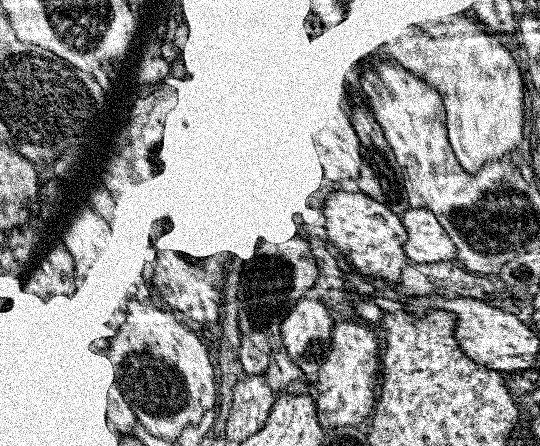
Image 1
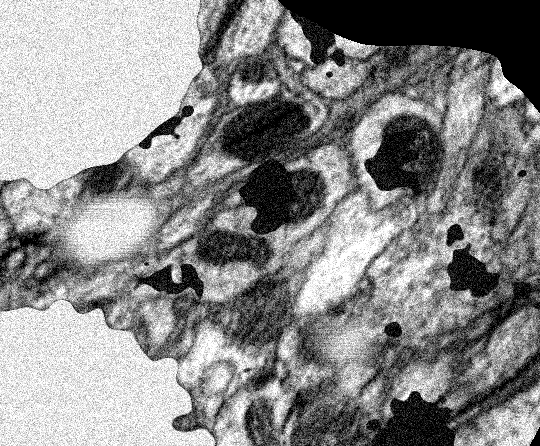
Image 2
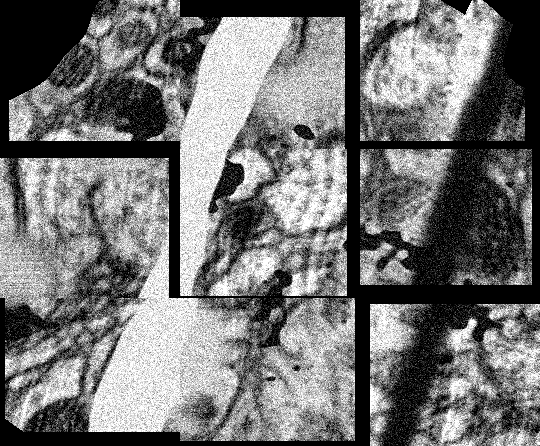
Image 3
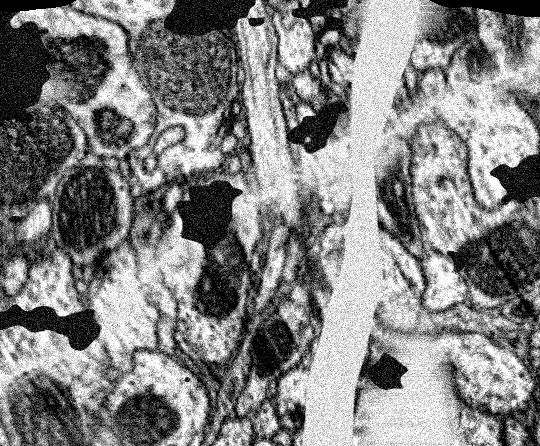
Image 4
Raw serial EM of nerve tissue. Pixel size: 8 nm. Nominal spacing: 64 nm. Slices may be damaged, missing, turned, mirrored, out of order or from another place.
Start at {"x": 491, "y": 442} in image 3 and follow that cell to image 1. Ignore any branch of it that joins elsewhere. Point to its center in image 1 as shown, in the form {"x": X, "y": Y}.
{"x": 9, "y": 185}

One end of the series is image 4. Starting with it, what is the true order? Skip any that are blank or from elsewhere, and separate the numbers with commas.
4, 1, 2, 3

